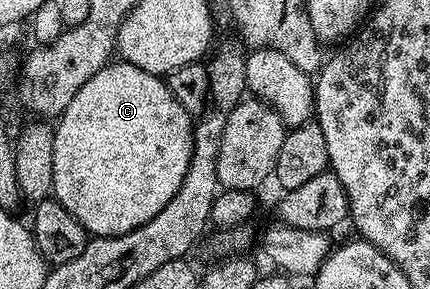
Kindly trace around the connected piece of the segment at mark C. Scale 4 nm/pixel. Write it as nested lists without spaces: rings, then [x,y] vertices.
[[[122,59],[107,64],[101,71],[97,71],[97,75],[93,75],[93,79],[89,79],[89,83],[85,83],[85,87],[81,87],[81,91],[77,91],[77,95],[73,95],[73,103],[69,103],[69,107],[65,107],[65,111],[57,118],[51,138],[54,200],[60,201],[65,207],[65,211],[69,211],[69,215],[73,215],[73,219],[77,219],[77,223],[85,226],[88,234],[97,237],[125,235],[129,231],[149,223],[149,219],[153,219],[153,215],[157,215],[157,211],[161,211],[161,207],[165,207],[165,203],[169,203],[169,199],[173,199],[173,195],[177,195],[177,191],[185,179],[185,171],[189,169],[189,159],[193,151],[192,128],[191,114],[185,111],[185,107],[181,107],[181,103],[177,103],[177,99],[173,99],[173,91],[169,91],[166,80],[160,74],[141,71],[141,67],[133,67]]]

